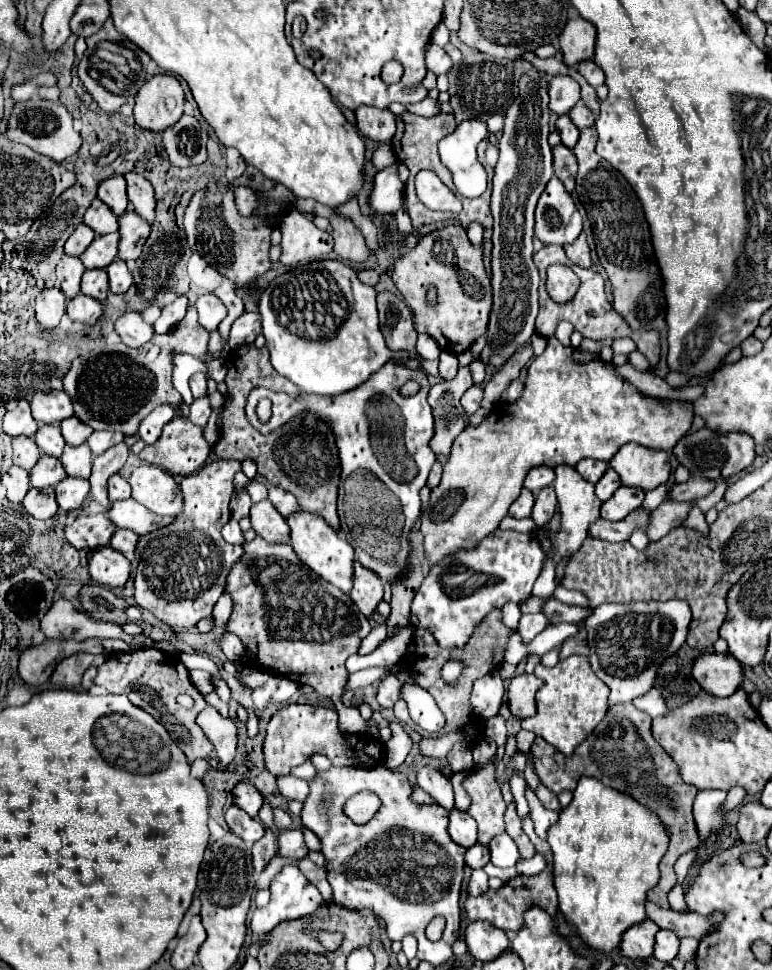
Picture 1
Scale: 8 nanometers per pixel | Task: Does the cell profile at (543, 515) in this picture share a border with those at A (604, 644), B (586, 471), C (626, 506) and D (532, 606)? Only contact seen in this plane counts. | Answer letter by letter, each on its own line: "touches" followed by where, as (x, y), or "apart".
A: apart
B: apart
C: apart
D: apart

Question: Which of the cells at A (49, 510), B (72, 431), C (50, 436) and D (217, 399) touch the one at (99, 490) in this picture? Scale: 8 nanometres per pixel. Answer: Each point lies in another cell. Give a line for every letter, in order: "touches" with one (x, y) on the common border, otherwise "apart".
A: apart
B: apart
C: apart
D: apart

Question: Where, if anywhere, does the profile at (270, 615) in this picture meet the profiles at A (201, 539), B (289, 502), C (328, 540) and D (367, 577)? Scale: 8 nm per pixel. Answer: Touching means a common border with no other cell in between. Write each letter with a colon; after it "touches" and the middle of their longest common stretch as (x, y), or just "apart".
A: touches (231, 566)
B: apart
C: touches (316, 572)
D: touches (357, 606)

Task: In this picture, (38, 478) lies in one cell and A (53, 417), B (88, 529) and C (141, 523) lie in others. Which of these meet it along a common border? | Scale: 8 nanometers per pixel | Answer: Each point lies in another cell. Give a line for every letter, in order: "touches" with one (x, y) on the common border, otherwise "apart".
A: apart
B: apart
C: apart

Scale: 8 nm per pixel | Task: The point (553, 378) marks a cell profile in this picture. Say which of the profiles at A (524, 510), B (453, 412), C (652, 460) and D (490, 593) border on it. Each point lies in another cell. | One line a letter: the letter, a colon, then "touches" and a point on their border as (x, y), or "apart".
A: touches (513, 502)
B: touches (452, 445)
C: touches (641, 445)
D: touches (464, 547)

